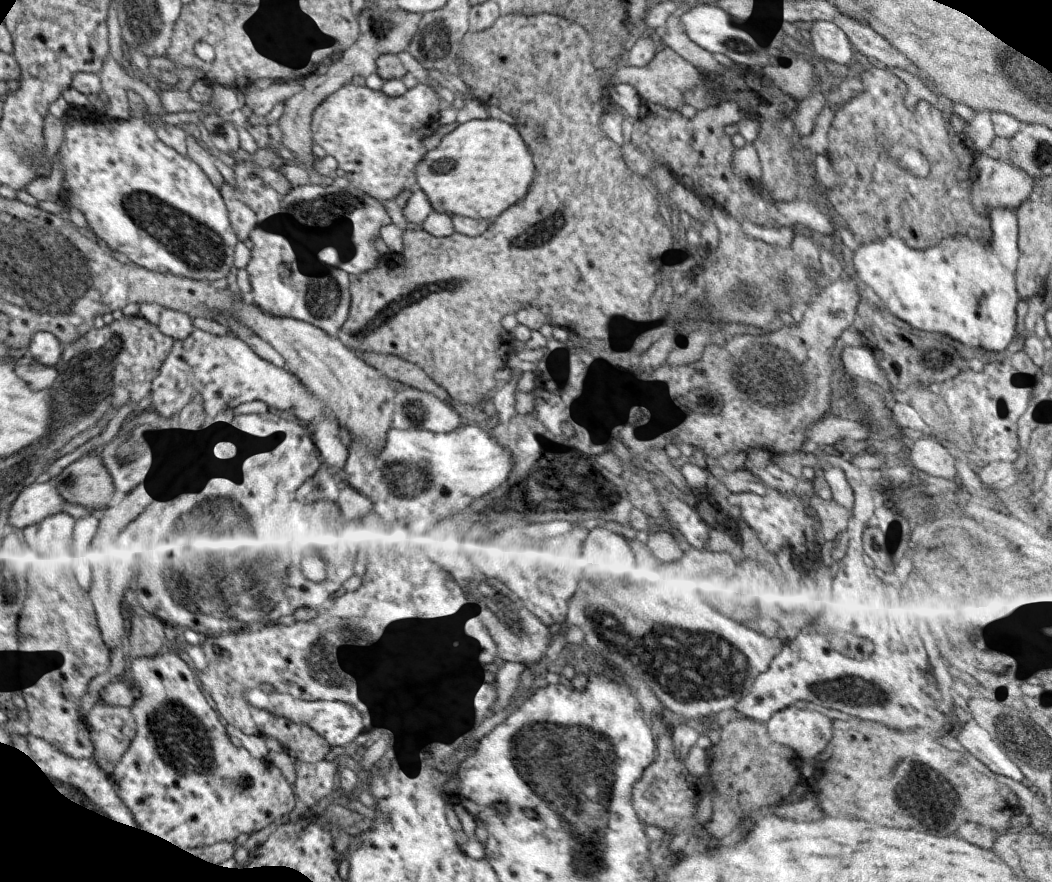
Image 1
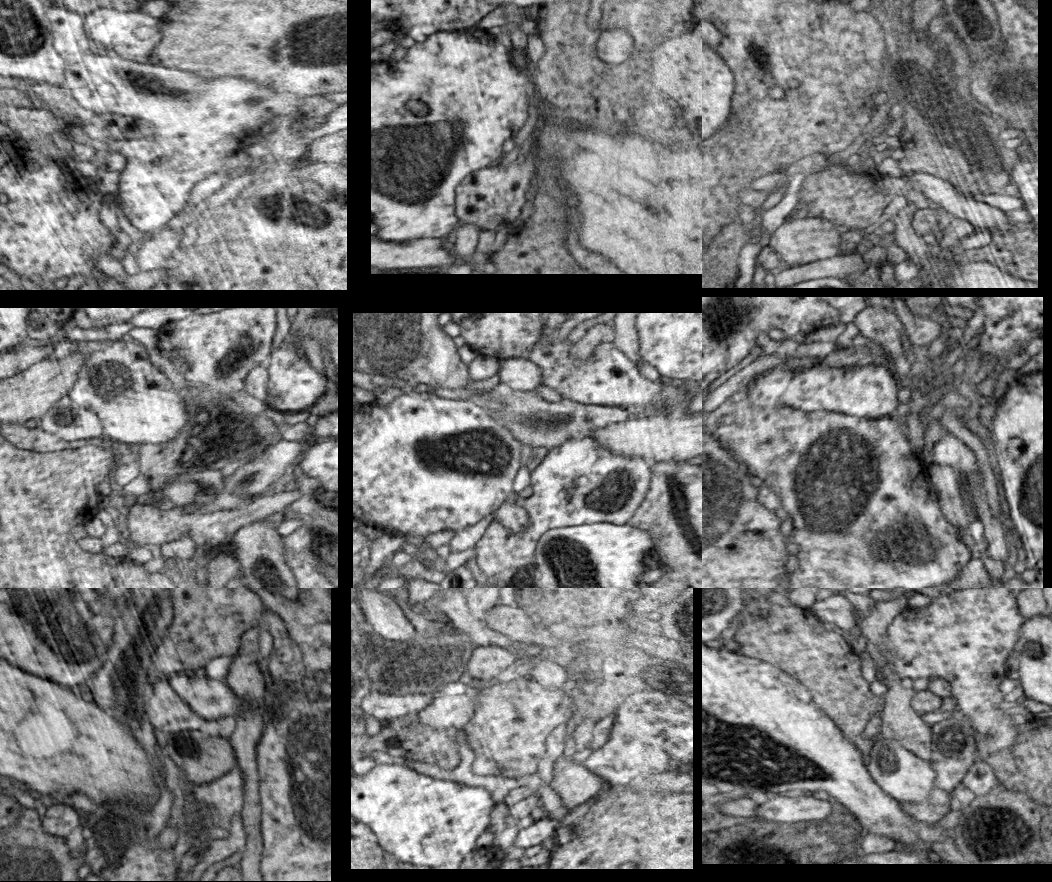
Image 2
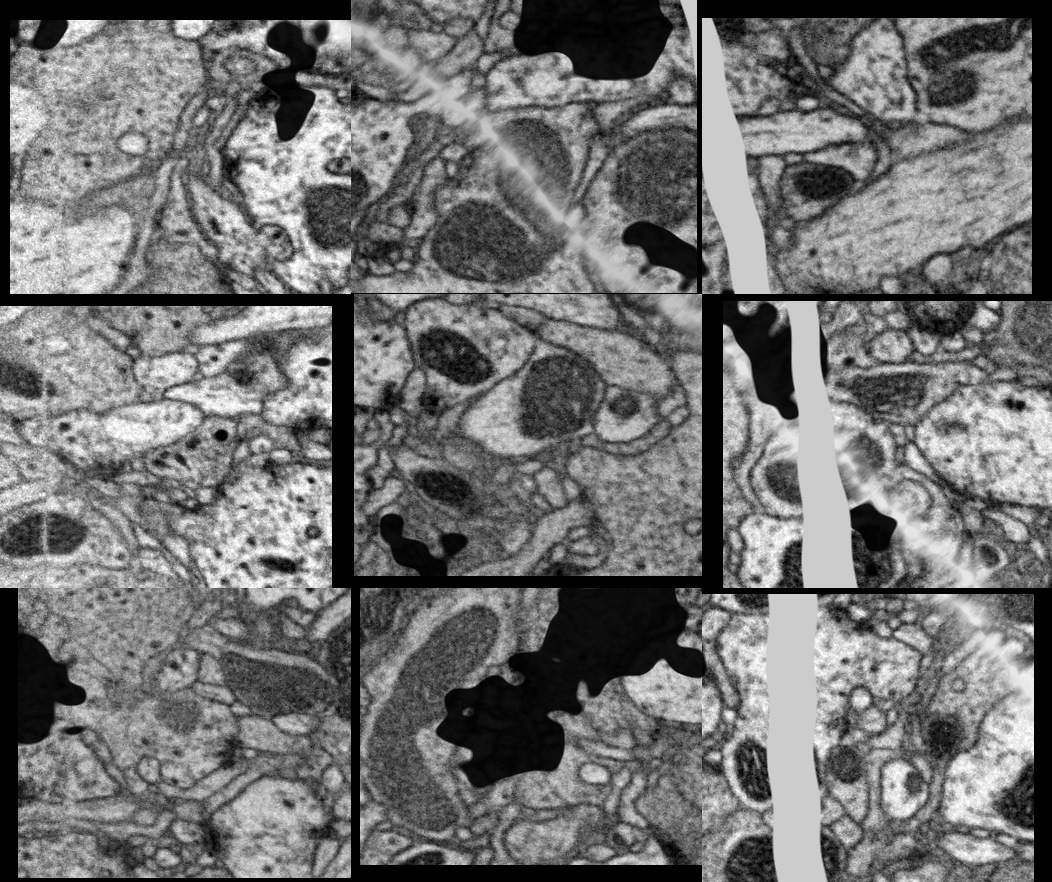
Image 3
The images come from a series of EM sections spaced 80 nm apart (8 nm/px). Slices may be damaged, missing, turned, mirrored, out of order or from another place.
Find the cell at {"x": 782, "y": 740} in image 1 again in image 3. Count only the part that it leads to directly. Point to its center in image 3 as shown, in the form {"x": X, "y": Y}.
{"x": 157, "y": 372}

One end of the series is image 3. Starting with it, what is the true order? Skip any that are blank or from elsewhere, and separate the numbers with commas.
3, 2, 1

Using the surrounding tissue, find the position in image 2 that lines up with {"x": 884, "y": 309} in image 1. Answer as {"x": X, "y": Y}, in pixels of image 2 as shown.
{"x": 372, "y": 763}

